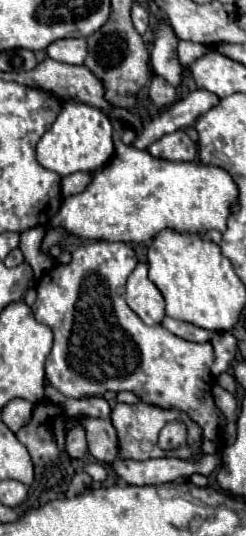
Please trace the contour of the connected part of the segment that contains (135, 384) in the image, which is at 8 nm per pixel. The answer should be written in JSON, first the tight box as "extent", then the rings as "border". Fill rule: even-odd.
{"extent":[32,241,226,443],"border":[[[96,241],[80,245],[72,253],[72,261],[66,265],[56,265],[38,281],[38,297],[32,305],[36,321],[48,325],[54,333],[54,347],[46,359],[46,383],[58,389],[66,397],[90,397],[104,395],[106,391],[132,391],[144,403],[178,409],[202,429],[202,441],[222,443],[226,433],[226,419],[222,411],[214,405],[212,397],[212,373],[210,365],[214,361],[210,343],[190,343],[184,341],[162,325],[144,325],[140,317],[126,305],[126,279],[134,271],[138,259],[128,243],[108,243]]]}

